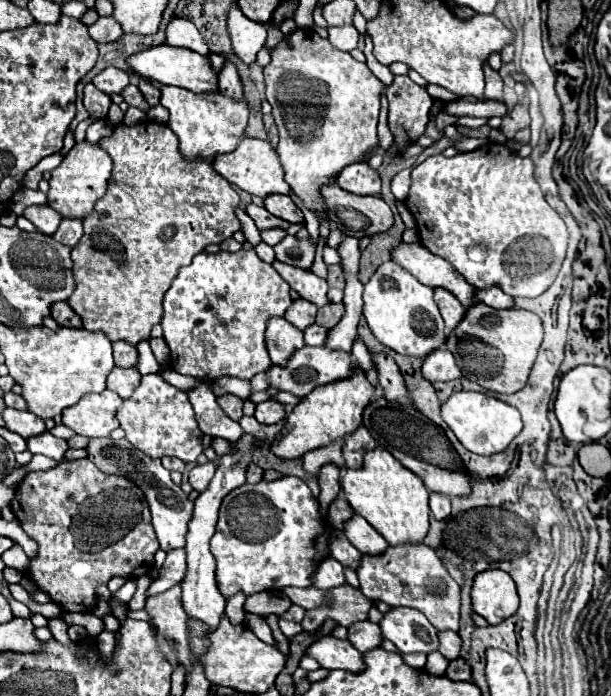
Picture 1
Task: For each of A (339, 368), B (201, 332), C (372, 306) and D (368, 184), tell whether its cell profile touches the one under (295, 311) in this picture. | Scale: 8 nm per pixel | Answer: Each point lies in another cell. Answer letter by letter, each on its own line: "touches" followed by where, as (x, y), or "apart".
A: apart
B: touches (287, 309)
C: apart
D: apart

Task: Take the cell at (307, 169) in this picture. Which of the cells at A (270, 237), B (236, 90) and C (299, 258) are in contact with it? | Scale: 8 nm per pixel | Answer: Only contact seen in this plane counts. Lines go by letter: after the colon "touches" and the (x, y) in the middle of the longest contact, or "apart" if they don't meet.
A: apart
B: apart
C: touches (304, 205)

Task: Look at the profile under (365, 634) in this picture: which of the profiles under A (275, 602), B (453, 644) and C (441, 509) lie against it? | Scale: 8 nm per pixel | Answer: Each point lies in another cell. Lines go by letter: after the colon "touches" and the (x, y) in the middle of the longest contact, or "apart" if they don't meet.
A: apart
B: apart
C: apart

